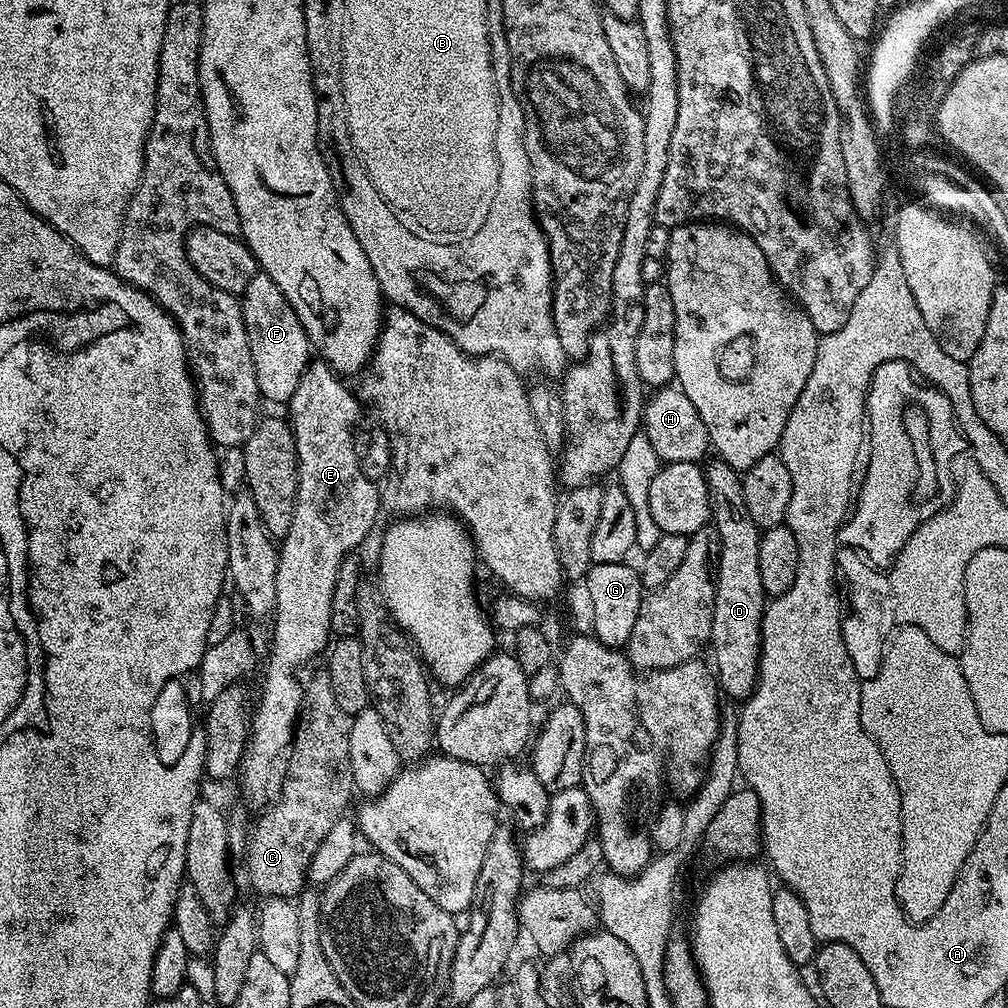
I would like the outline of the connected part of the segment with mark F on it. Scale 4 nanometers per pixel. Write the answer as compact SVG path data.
M257 271L256 276L250 278L250 286L246 286L239 301L261 397L267 403L269 400L272 404L287 405L294 390L298 390L298 382L310 363L306 330L290 302L284 297L284 291L265 272Z

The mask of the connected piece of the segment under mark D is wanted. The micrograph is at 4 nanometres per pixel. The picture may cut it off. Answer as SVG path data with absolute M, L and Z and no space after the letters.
M712 458L704 468L704 477L712 503L711 523L720 539L720 554L714 565L716 593L710 641L711 663L721 691L727 697L733 696L736 702L743 702L752 695L760 681L760 632L766 607L762 574L758 570L758 542L762 530L754 518L750 518L744 481L737 469L731 468L724 460Z

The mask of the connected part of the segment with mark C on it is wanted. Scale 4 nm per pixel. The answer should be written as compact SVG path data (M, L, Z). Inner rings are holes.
M328 675L310 677L303 690L304 702L294 733L296 753L288 760L280 797L263 809L248 838L248 876L264 898L296 898L305 891L314 850L330 834L334 822L342 819L354 797L350 770L352 717L338 706Z

